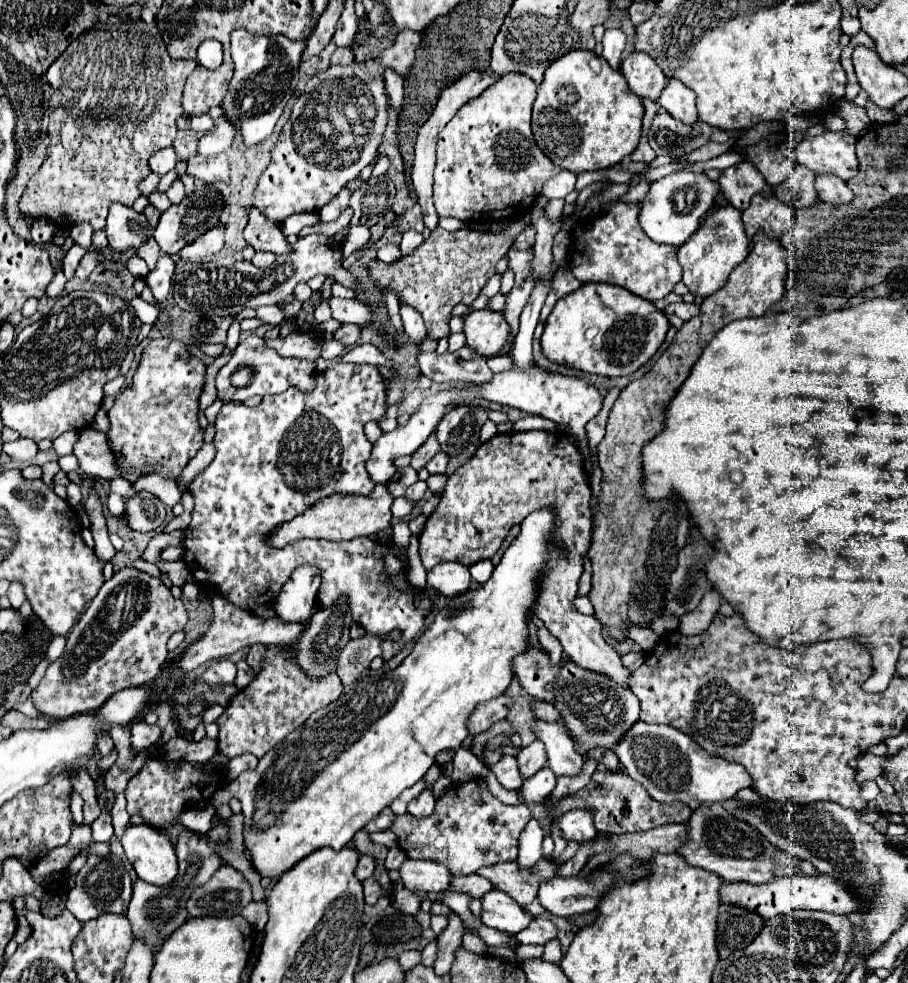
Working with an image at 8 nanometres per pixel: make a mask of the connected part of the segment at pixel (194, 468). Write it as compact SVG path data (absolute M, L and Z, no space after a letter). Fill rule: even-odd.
M205 444L197 454L195 454L195 458L183 468L183 488L185 486L189 486L189 482L191 482L191 478L195 478L195 474L197 472L201 472L211 460L213 460L213 456L215 456L215 448L213 448L213 444Z

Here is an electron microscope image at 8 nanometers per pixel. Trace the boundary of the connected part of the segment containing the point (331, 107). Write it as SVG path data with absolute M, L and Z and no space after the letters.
M403 28L395 36L393 46L367 56L365 62L331 66L307 82L305 92L295 102L291 118L277 138L271 164L261 174L254 191L253 204L261 214L281 224L293 214L317 212L371 164L387 124L383 70L391 66L401 76L407 76L419 42L419 32Z

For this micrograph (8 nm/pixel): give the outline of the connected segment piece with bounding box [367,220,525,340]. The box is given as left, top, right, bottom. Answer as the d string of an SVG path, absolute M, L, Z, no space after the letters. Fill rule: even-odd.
M515 220L503 232L481 232L481 230L455 230L447 232L443 228L435 228L431 236L417 246L417 250L409 256L401 256L399 260L385 264L381 260L371 260L367 264L367 274L373 278L377 290L395 292L399 302L415 308L427 328L427 336L439 340L447 338L451 312L457 304L473 304L481 294L487 280L495 274L497 262L507 254L513 240L523 232L523 224Z

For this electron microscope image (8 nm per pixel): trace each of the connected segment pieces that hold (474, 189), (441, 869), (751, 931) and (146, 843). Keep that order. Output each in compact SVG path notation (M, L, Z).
M511 72L501 76L481 96L463 104L451 122L439 132L437 140L437 168L433 184L433 200L439 216L453 216L465 222L471 220L495 220L507 216L523 216L537 196L543 184L561 172L559 166L539 150L531 132L531 106L537 94L537 84L529 76Z
M407 857L399 871L405 888L412 892L440 892L450 887L450 871L442 864L431 860Z
M723 904L717 930L721 958L729 958L733 952L745 950L757 938L763 926L765 918L761 918L757 912L735 904Z
M129 824L123 840L127 860L133 864L137 876L155 886L169 884L177 874L175 848L165 834L159 834L149 824Z

